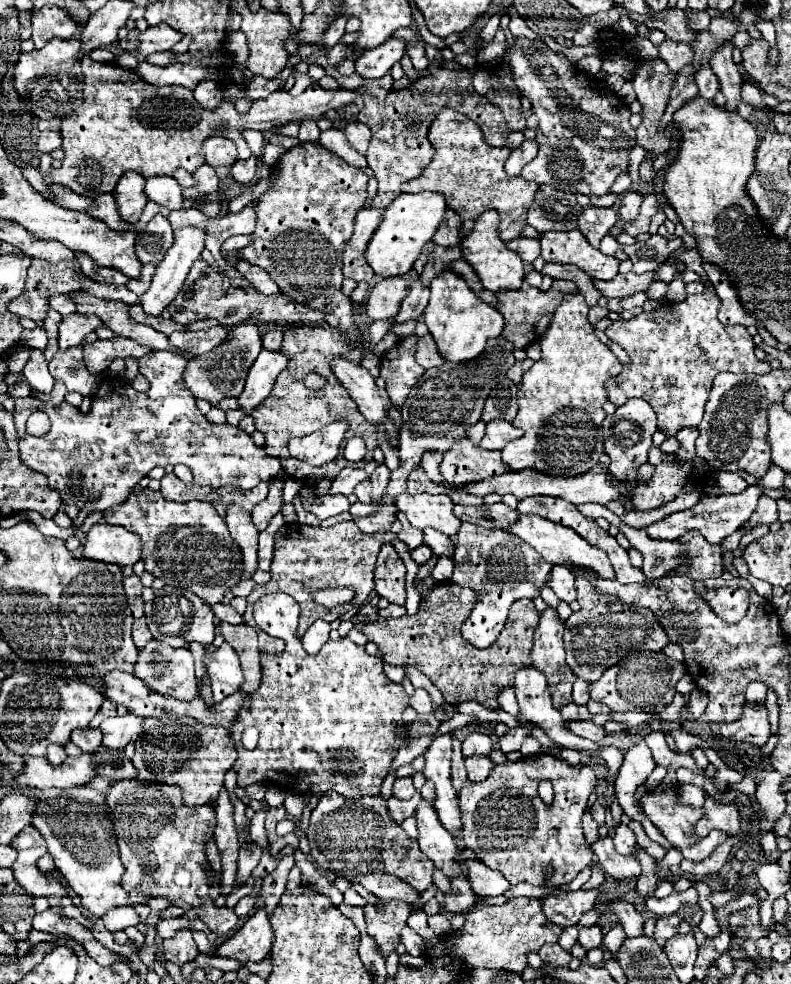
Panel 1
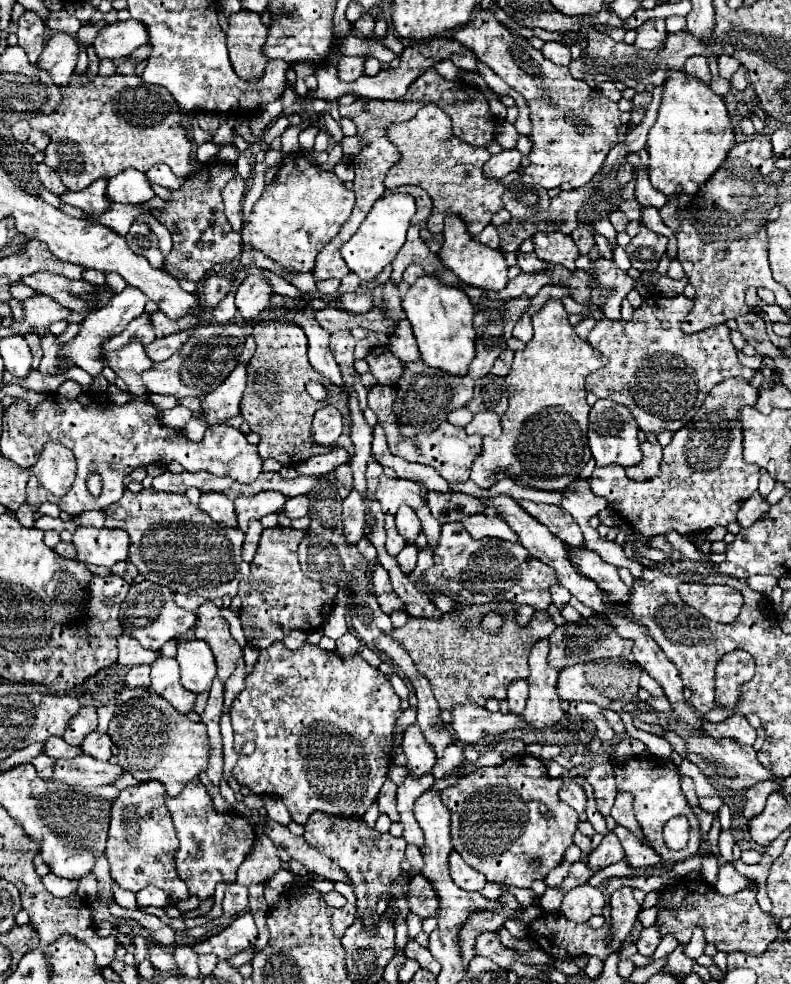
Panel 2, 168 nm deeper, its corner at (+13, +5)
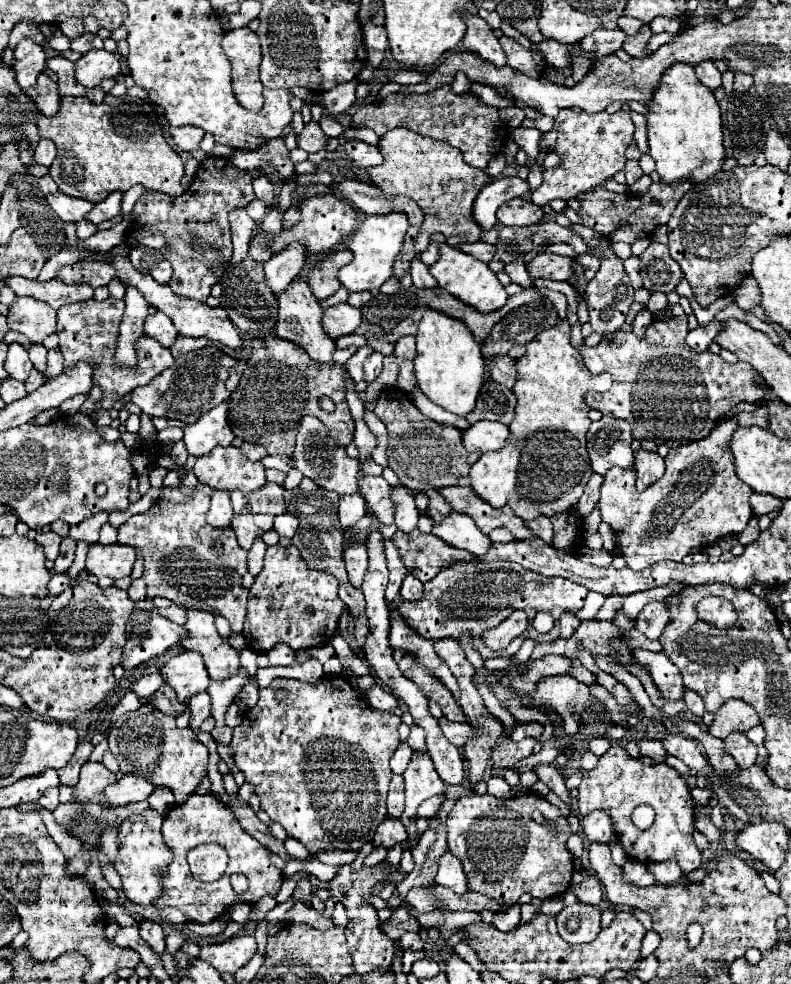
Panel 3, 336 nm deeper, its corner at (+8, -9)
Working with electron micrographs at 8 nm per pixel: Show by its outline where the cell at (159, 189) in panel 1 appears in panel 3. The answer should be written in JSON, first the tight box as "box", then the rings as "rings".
{"box":[83,192,123,224],"rings":[[[121,192],[109,194],[103,202],[95,204],[95,210],[87,212],[83,218],[93,222],[93,224],[99,224],[99,222],[105,222],[105,220],[113,220],[115,216],[121,214],[121,198],[123,198]]]}

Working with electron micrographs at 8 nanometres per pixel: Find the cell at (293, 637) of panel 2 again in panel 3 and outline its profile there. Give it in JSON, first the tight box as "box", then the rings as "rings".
{"box":[267,644,295,666],"rings":[[[287,644],[275,646],[267,656],[269,656],[271,666],[289,666],[295,662],[295,650],[289,648]]]}

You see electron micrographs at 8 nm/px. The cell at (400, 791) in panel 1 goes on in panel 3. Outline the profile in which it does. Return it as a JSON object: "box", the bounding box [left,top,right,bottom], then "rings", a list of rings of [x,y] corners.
{"box":[373,820,407,848],"rings":[[[385,820],[377,832],[375,832],[375,838],[373,838],[373,846],[383,846],[383,848],[393,848],[395,844],[401,844],[403,840],[407,838],[407,832],[405,832],[405,826],[401,824],[401,820]]]}

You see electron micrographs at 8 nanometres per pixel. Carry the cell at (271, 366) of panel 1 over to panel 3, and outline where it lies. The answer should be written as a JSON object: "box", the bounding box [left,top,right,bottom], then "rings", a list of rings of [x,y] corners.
{"box":[183,402,235,458],"rings":[[[221,402],[219,406],[203,414],[195,424],[187,424],[183,428],[183,442],[189,456],[201,458],[203,454],[209,454],[215,446],[229,446],[233,442],[235,436],[227,422],[227,408],[229,404]]]}

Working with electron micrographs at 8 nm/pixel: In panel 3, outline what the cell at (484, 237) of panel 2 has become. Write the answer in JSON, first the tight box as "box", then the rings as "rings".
{"box":[459,242,495,262],"rings":[[[477,242],[477,244],[463,244],[463,246],[459,246],[465,254],[471,254],[471,256],[475,256],[477,260],[481,260],[481,262],[489,262],[491,258],[493,258],[493,254],[495,254],[495,246],[491,246],[491,244],[485,244],[485,242]]]}

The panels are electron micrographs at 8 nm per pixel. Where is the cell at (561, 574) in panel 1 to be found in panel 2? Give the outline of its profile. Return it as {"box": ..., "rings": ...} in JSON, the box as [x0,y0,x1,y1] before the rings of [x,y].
{"box":[550,584,570,608],"rings":[[[560,584],[550,586],[550,594],[552,594],[552,602],[556,604],[556,608],[564,608],[564,604],[570,600],[570,592],[562,588]]]}

